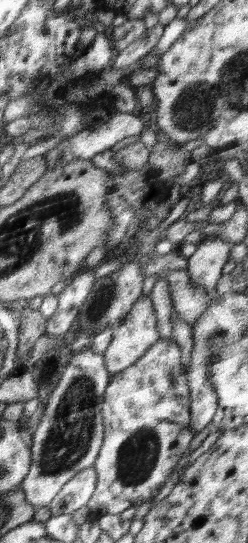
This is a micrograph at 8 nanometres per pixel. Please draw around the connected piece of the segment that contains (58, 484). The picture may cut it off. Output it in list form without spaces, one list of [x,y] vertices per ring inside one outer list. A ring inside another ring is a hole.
[[[86,347],[74,354],[69,367],[67,367],[64,376],[61,378],[60,384],[53,392],[48,408],[38,425],[37,432],[34,434],[32,470],[22,485],[24,492],[27,494],[28,502],[32,503],[37,510],[45,507],[45,505],[50,506],[61,493],[61,490],[76,475],[96,465],[97,456],[104,438],[104,423],[100,405],[110,376],[104,366],[104,355]]]

